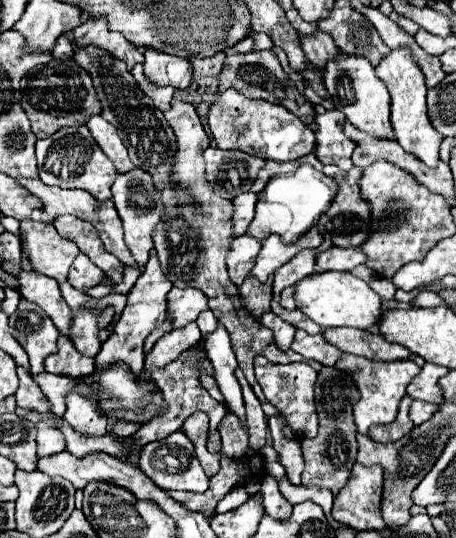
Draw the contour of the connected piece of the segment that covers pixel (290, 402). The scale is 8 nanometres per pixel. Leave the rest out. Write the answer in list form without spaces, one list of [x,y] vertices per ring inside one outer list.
[[[257,355],[254,359],[254,373],[265,397],[283,413],[293,432],[302,439],[314,438],[319,427],[318,415],[315,413],[315,395],[313,395],[317,371],[307,363],[273,364],[264,356]]]

